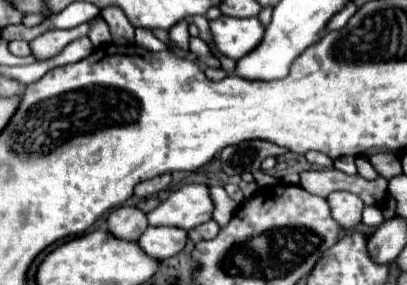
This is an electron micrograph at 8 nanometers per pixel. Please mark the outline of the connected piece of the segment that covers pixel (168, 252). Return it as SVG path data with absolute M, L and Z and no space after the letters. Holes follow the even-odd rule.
M147 227L147 231L139 237L139 247L153 259L173 257L185 247L187 231L175 227ZM165 255L165 257L157 257Z

